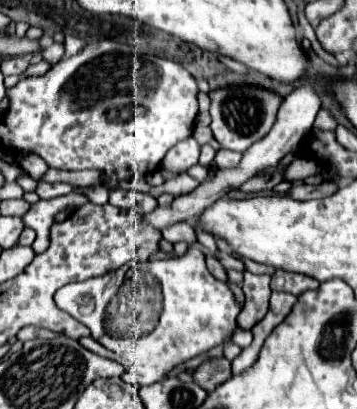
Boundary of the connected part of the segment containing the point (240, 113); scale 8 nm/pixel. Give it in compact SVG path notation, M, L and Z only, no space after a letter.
M240 83L240 85L226 85L212 89L210 93L210 115L212 115L212 133L214 139L220 143L220 147L230 151L244 153L252 143L260 141L268 135L272 125L276 123L276 113L282 105L282 97L266 87Z

